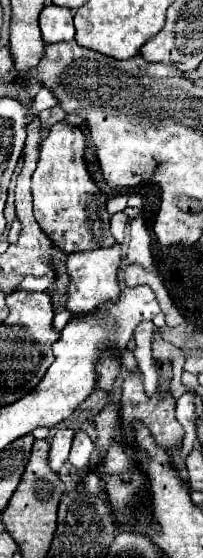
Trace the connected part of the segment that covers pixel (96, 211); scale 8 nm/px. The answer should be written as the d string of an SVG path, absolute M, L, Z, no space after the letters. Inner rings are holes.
M66 120L56 122L40 146L38 168L32 174L34 214L38 224L56 242L62 252L80 252L100 246L116 244L110 234L110 214L106 210L108 196L100 192L96 182L90 178L86 160L86 136L78 126Z

